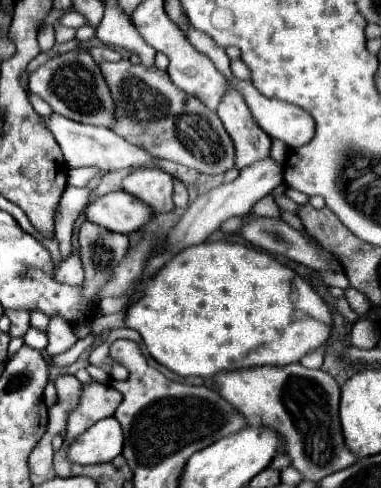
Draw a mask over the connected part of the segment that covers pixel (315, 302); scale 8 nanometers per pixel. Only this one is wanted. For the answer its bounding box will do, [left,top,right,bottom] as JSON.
[125,242,333,380]

